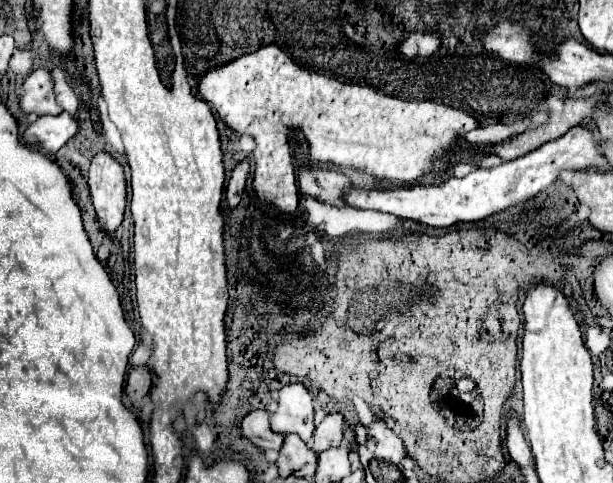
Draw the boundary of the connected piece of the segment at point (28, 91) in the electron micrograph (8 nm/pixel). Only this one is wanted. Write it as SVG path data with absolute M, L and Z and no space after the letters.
M47 68L33 70L25 80L25 94L21 96L21 110L31 114L61 114L63 108L55 100L53 78Z

